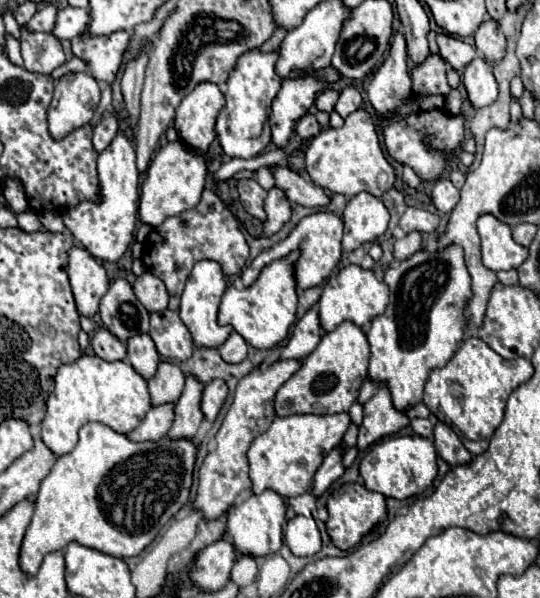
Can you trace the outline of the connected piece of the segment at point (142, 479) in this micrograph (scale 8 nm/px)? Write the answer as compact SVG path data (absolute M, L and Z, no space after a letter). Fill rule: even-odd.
M99 422L85 424L79 430L77 446L69 454L59 456L49 476L41 482L41 488L35 498L33 520L21 544L19 564L23 572L31 576L37 574L45 554L63 550L73 540L117 558L139 556L155 540L155 536L169 522L169 518L175 516L187 504L189 488L193 482L195 456L197 456L197 444L189 438L171 440L169 436L165 436L163 440L157 442L151 440L131 442L125 434L119 434L113 428L107 428L105 424Z

